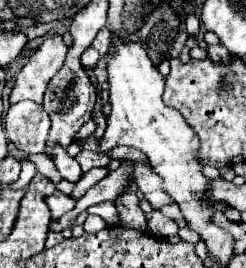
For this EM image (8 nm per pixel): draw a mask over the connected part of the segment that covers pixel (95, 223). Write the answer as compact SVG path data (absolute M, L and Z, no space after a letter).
M89 215L83 227L85 227L85 231L87 231L87 233L97 233L97 231L105 229L105 227L107 227L107 223L105 223L101 217L97 217L97 215Z

